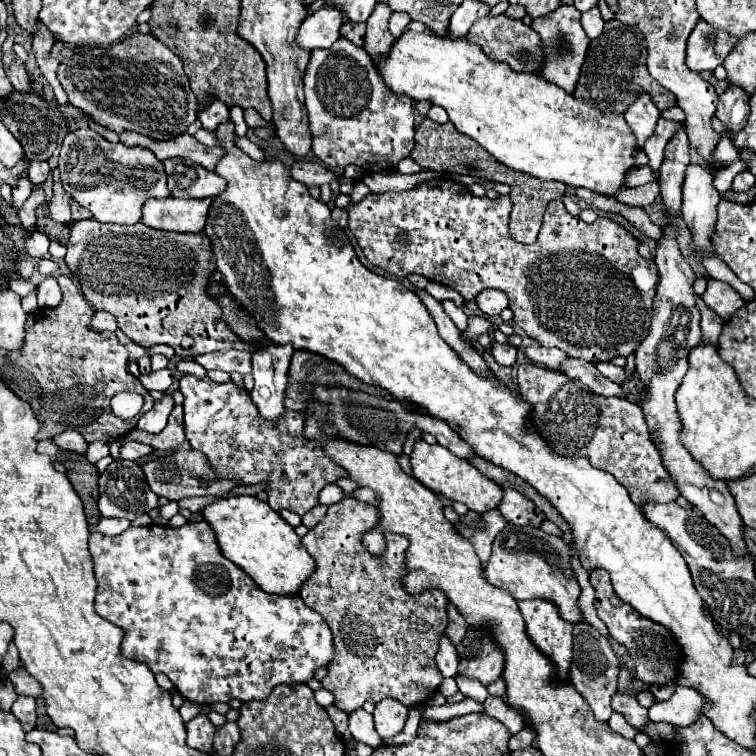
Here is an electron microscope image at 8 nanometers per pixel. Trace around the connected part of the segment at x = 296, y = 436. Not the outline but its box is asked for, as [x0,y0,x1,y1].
[180,375,346,515]

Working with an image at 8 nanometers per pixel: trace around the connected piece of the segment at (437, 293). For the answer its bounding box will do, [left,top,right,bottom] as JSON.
[425,281,464,307]

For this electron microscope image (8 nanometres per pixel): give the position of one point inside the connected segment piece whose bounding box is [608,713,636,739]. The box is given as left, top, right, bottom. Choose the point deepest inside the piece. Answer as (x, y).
(617, 722)

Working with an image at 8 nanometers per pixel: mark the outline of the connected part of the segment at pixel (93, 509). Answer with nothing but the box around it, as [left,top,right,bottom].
[56,451,100,525]

